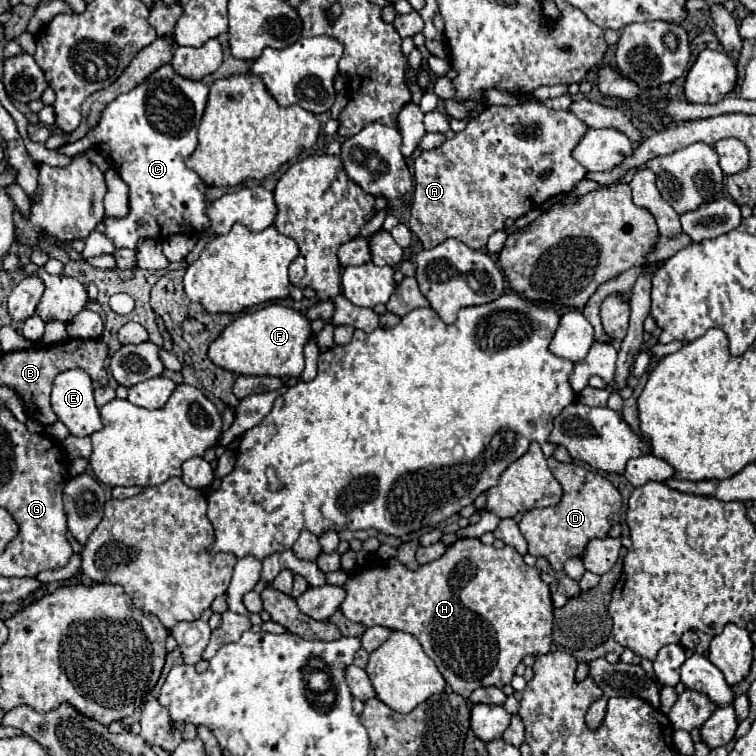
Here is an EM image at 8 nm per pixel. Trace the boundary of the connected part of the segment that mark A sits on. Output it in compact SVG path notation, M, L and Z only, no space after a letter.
M524 103L516 107L490 105L466 129L446 139L438 149L422 151L414 161L414 199L410 207L410 231L422 241L424 249L432 249L446 239L458 239L472 249L484 249L490 235L504 229L506 219L524 217L554 195L572 191L588 171L572 157L572 151L586 135L588 125L572 111L554 111L542 103Z

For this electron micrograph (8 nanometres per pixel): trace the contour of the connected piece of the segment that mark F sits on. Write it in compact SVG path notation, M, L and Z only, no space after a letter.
M268 305L232 321L210 345L208 357L214 365L232 371L234 375L300 377L304 371L304 345L310 337L310 321L302 313L284 305Z

